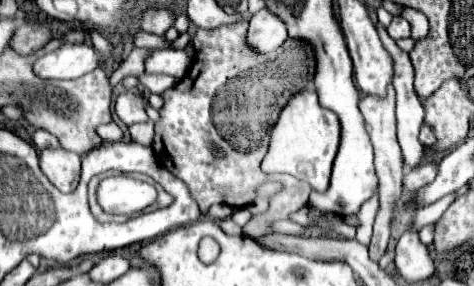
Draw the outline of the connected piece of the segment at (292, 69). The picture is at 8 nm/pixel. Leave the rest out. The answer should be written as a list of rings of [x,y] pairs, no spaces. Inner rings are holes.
[[[247,22],[219,26],[213,30],[197,30],[191,42],[195,48],[195,62],[189,74],[183,80],[179,80],[179,84],[161,94],[165,106],[161,108],[161,120],[154,127],[154,151],[166,153],[165,150],[169,150],[169,156],[173,160],[173,173],[187,184],[193,200],[199,204],[203,214],[207,214],[209,206],[213,204],[229,204],[233,208],[241,208],[255,200],[255,188],[269,180],[269,176],[259,166],[267,150],[267,128],[273,122],[271,114],[277,114],[293,92],[311,86],[313,78],[311,60],[307,54],[309,44],[287,40],[273,54],[249,54],[249,50],[245,50],[245,34]],[[215,104],[219,104],[219,118],[213,114]],[[211,144],[217,144],[225,156],[215,158]]]

